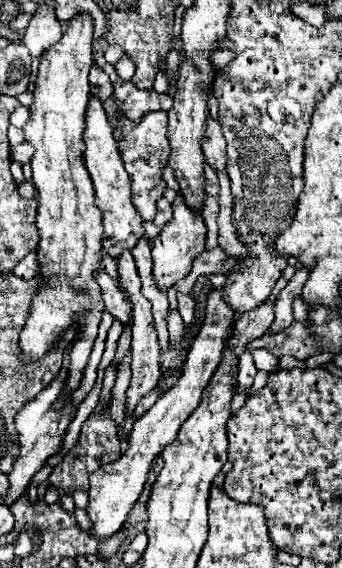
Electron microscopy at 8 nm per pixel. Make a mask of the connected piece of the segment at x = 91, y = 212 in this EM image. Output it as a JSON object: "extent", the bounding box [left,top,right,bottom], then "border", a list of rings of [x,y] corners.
{"extent":[20,16,104,394],"border":[[[78,16],[66,28],[62,42],[42,54],[34,90],[34,104],[30,106],[30,118],[24,126],[26,142],[30,142],[36,150],[32,158],[32,178],[40,196],[36,222],[40,230],[38,250],[42,278],[46,286],[32,300],[32,310],[20,334],[20,350],[22,358],[26,360],[42,358],[58,340],[60,332],[76,324],[82,330],[82,336],[76,338],[74,348],[70,350],[72,362],[68,370],[68,394],[80,386],[82,370],[92,352],[92,344],[96,340],[98,324],[104,310],[98,294],[98,284],[92,278],[104,256],[100,254],[104,226],[102,212],[94,200],[94,186],[84,164],[84,128],[86,108],[90,100],[88,72],[94,64],[94,60],[90,60],[92,34],[94,28],[90,18]]]}

